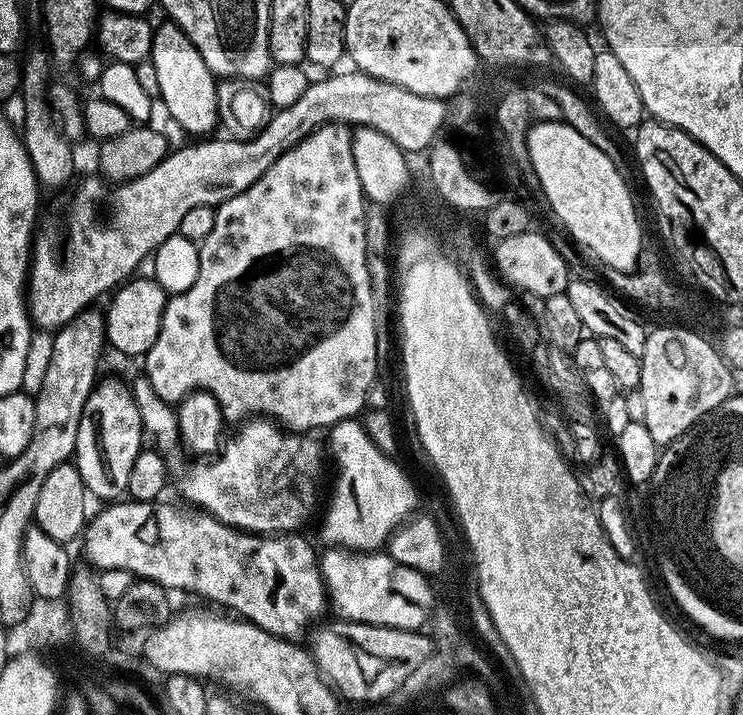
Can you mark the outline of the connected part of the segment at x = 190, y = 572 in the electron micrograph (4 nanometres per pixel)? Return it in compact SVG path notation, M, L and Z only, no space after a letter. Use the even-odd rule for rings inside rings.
M124 498L101 507L104 509L87 521L82 533L84 556L93 564L91 567L96 570L121 568L131 572L133 577L153 580L169 590L181 588L184 592L197 592L202 599L213 600L221 604L216 605L221 609L231 610L237 617L249 620L270 634L283 636L285 640L295 641L300 638L296 636L307 633L321 619L319 616L326 609L328 594L320 577L318 552L312 549L310 541L303 540L300 534L241 532L203 510L175 508L164 503Z

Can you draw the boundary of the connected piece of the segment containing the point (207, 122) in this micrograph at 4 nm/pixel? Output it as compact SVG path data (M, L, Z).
M164 22L152 33L152 55L150 57L155 72L158 74L159 99L164 100L164 108L172 115L172 120L192 138L204 138L218 124L216 115L217 77L202 62L202 54L190 42L188 35L176 24Z

